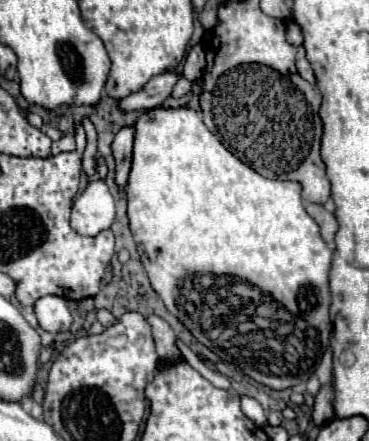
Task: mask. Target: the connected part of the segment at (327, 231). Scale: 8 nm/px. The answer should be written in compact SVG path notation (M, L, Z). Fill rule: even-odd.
M305 203L305 209L307 213L317 221L319 229L321 229L321 237L325 243L331 243L335 233L337 233L337 221L335 221L335 215L325 211L321 205L315 205L315 203Z

